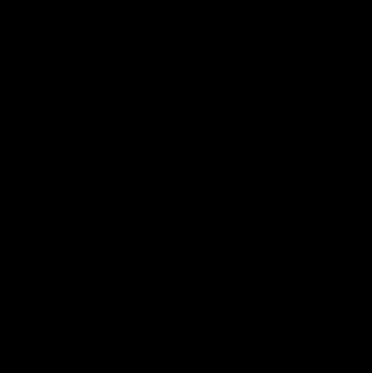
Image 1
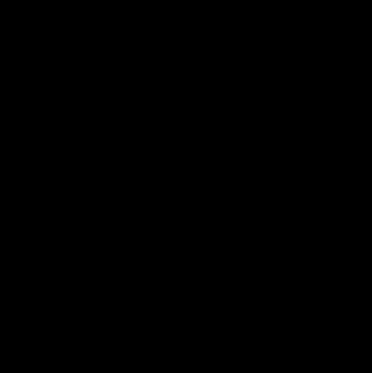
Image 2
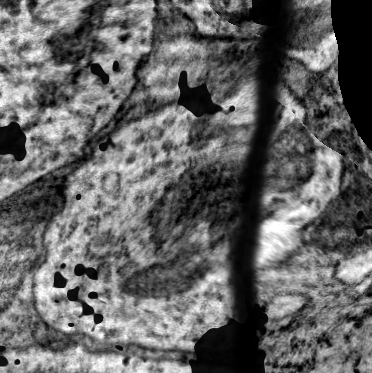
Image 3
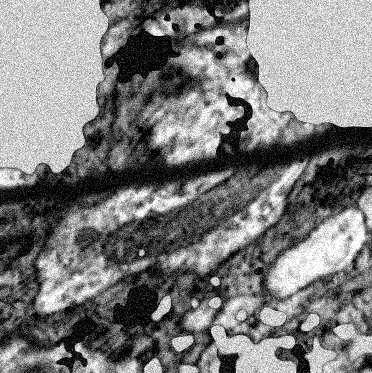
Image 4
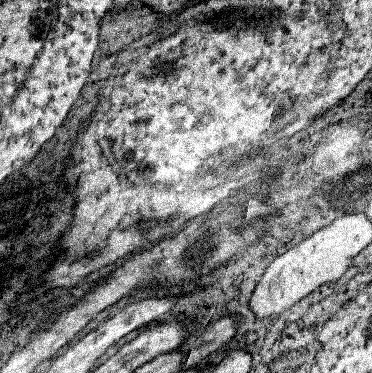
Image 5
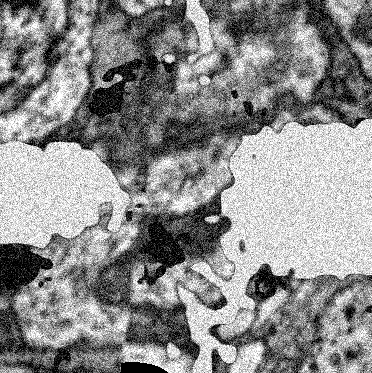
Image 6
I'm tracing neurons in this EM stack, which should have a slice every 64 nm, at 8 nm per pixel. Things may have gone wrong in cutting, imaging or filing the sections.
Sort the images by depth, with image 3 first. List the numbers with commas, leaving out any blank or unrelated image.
3, 6, 4, 5

